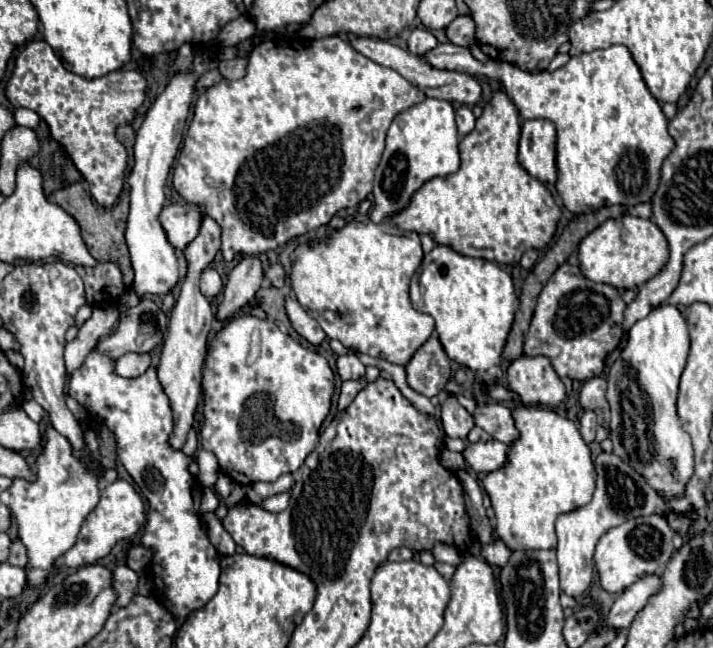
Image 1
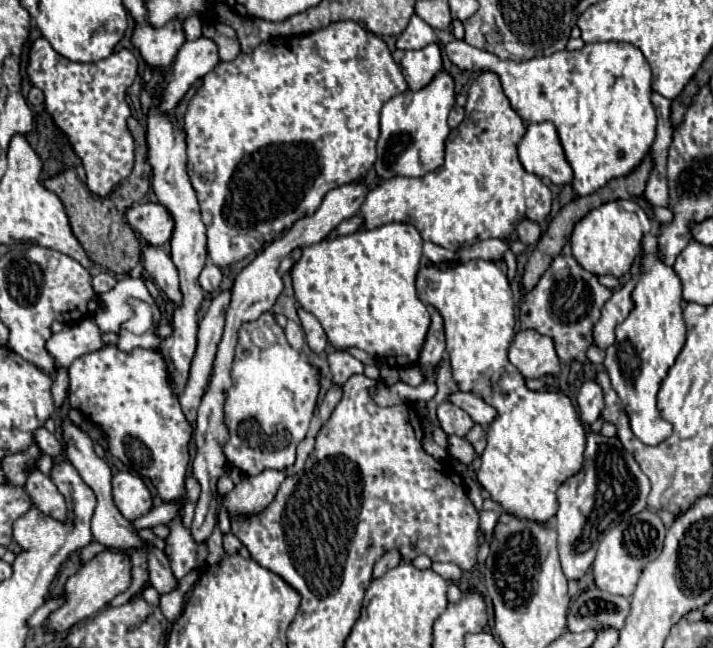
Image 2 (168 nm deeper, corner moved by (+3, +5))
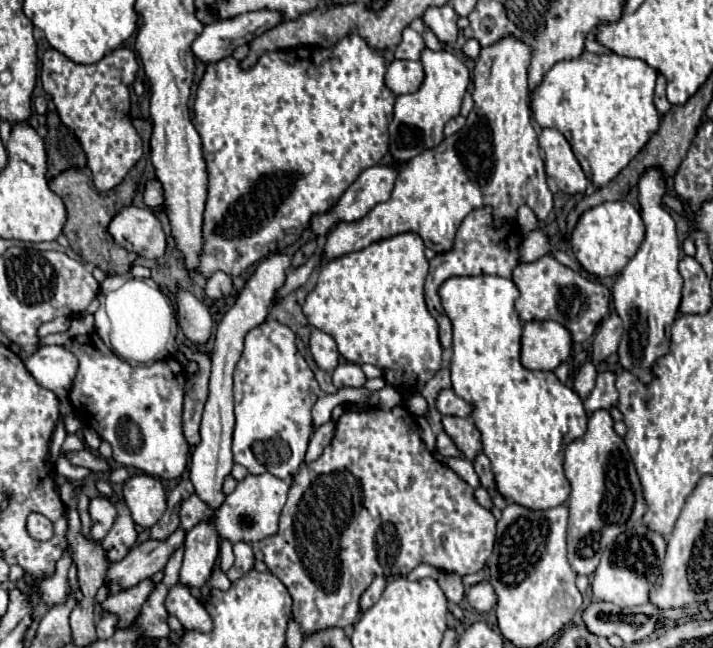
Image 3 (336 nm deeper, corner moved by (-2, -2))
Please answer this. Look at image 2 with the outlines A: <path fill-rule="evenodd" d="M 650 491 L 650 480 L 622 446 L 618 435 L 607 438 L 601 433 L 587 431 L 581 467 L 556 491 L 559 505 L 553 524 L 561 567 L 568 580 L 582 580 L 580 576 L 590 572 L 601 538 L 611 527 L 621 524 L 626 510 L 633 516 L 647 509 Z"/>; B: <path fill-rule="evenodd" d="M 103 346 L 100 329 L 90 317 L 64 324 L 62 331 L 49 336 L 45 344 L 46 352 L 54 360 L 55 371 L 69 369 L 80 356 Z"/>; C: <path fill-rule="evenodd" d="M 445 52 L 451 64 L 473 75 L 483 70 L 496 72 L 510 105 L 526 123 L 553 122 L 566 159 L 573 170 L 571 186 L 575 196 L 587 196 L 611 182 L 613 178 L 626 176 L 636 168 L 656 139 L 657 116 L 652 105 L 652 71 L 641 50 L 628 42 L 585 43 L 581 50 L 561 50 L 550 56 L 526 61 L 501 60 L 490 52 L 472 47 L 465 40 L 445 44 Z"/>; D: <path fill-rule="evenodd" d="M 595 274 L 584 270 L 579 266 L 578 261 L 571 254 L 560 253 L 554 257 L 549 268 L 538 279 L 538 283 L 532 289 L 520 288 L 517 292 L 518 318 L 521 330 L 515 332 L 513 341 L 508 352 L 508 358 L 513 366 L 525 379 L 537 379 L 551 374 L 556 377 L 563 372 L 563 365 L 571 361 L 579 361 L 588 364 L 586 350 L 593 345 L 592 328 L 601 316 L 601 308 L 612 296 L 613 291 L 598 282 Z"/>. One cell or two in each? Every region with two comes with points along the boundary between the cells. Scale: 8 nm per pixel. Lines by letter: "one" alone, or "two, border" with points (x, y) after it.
A: one
B: one
C: one
D: two, border (521, 329), (534, 328), (540, 333), (547, 335), (553, 341), (557, 357), (562, 365)

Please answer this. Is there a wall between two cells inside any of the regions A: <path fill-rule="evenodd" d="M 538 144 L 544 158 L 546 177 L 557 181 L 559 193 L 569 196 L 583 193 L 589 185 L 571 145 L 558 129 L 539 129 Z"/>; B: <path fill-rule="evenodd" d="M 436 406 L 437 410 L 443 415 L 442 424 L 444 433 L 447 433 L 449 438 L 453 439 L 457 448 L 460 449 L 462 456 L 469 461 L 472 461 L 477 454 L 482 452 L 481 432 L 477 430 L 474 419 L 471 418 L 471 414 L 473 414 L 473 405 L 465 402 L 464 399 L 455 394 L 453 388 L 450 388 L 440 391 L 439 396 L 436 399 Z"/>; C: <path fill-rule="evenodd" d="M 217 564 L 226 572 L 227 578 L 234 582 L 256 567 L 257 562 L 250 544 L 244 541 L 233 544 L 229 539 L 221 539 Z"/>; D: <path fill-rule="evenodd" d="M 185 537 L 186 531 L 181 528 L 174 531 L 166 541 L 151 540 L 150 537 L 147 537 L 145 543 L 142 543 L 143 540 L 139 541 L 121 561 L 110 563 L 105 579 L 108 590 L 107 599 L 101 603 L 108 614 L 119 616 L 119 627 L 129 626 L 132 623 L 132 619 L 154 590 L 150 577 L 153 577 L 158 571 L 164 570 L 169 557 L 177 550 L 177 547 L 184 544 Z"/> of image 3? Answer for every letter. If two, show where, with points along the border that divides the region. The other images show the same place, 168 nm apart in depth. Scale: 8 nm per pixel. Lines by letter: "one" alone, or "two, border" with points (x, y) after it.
A: one
B: two, border (443, 416), (445, 414), (453, 414), (470, 418)
C: two, border (234, 544), (232, 547), (234, 560), (226, 572)
D: two, border (149, 579), (145, 578), (135, 586), (107, 595)

